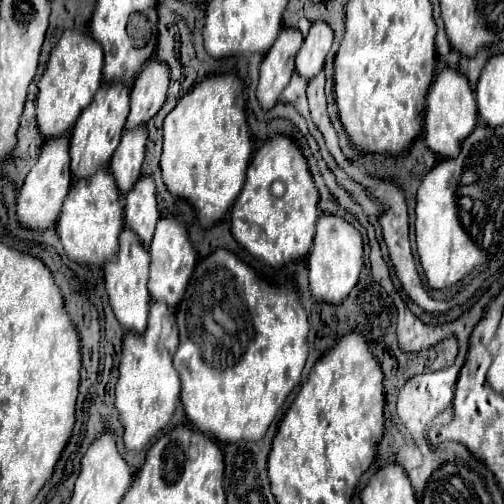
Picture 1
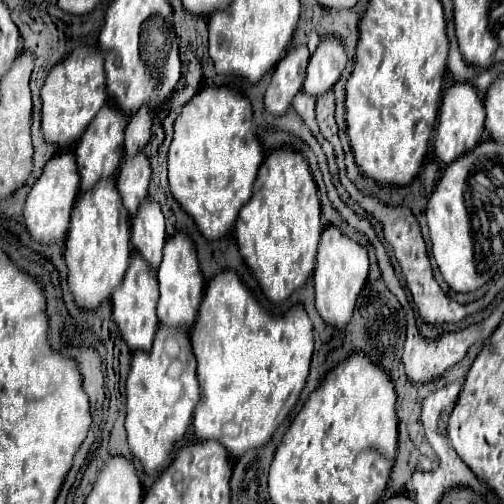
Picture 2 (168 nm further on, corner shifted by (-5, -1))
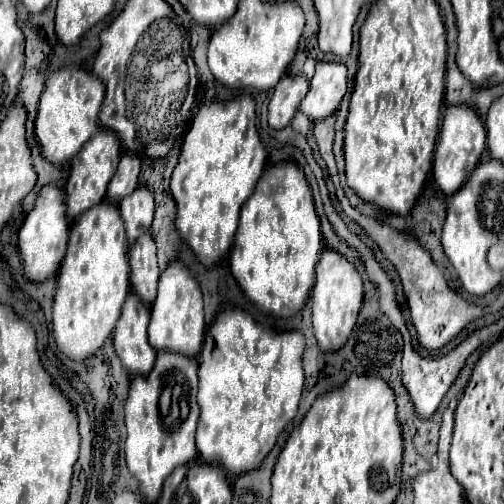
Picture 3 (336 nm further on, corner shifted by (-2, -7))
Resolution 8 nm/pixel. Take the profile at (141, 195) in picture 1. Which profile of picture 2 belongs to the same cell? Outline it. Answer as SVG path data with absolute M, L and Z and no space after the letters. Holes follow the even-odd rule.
M144 201L138 215L132 219L132 247L142 255L150 269L156 271L162 261L164 243L166 231L162 209L152 201Z

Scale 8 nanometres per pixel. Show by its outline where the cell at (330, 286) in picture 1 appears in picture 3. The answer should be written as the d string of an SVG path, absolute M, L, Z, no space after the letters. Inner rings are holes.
M325 249L317 263L315 287L311 293L313 301L313 333L321 351L337 351L347 343L351 329L357 321L359 307L363 303L363 281L351 261L333 249Z

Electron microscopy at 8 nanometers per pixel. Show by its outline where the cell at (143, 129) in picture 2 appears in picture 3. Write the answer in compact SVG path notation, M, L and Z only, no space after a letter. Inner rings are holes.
M123 153L119 167L107 187L107 199L111 199L113 203L117 203L117 199L123 199L123 195L129 195L135 187L137 187L137 177L141 171L141 163L139 159L131 153Z

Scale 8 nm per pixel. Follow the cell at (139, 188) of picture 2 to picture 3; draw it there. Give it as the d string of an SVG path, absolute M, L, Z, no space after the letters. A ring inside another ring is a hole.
M137 187L131 195L123 197L119 201L119 211L125 221L125 231L127 231L127 241L129 245L135 243L135 239L151 227L153 221L153 195L145 187Z

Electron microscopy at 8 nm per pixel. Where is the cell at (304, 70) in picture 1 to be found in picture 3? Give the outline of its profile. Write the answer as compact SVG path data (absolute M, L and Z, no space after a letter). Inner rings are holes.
M319 61L309 83L309 93L301 103L301 111L311 119L333 115L347 91L347 67L343 63Z

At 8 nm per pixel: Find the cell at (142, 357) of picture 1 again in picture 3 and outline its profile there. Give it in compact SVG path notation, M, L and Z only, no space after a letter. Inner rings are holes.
M159 351L153 371L149 375L135 375L131 379L129 397L125 403L125 461L129 471L139 481L139 491L147 497L149 503L157 501L165 479L175 467L187 465L197 457L197 365L197 359L187 355Z

